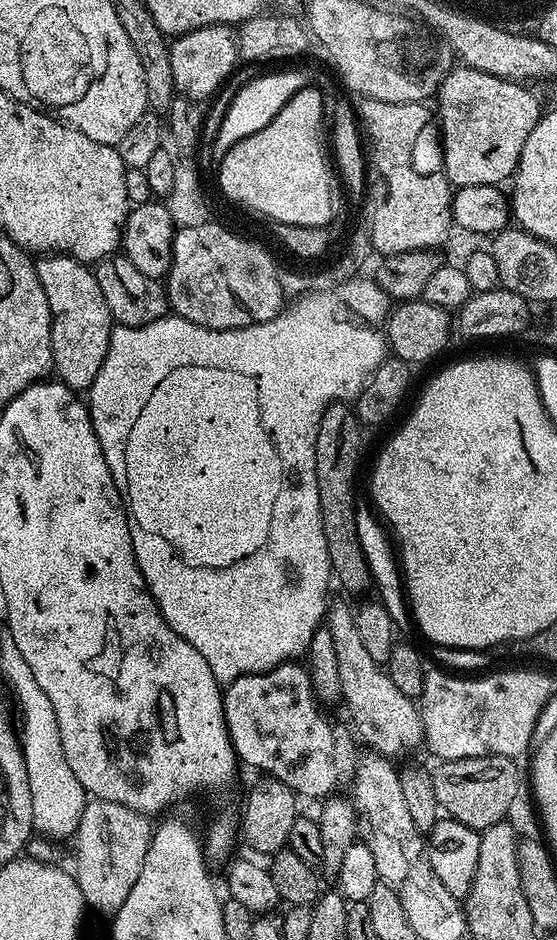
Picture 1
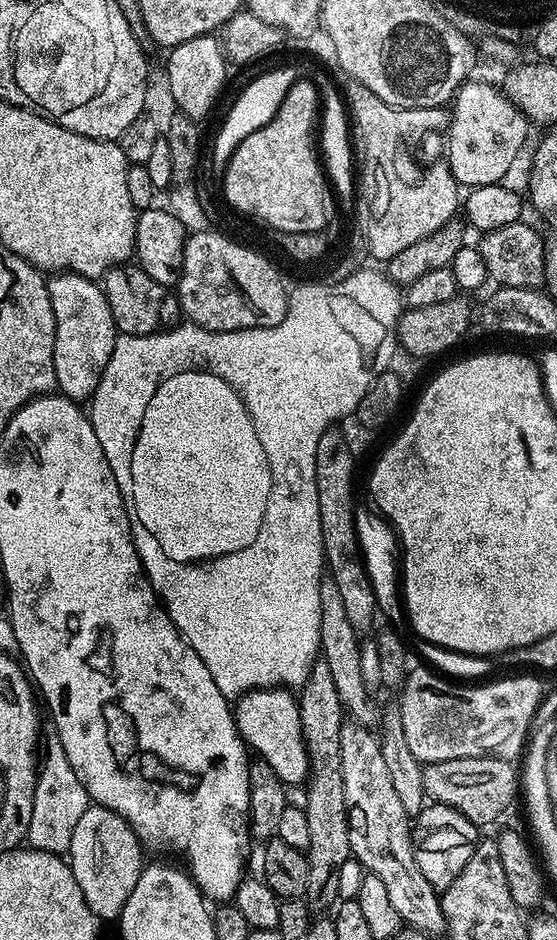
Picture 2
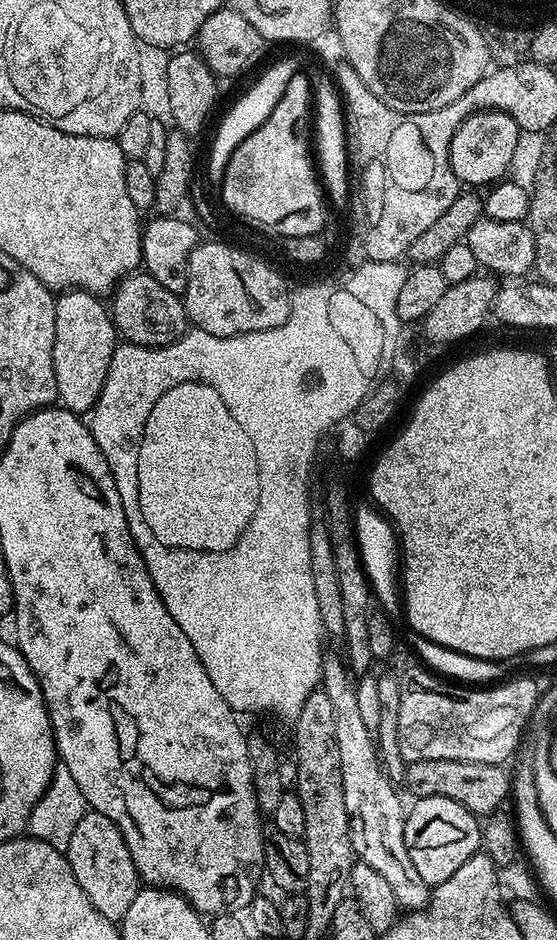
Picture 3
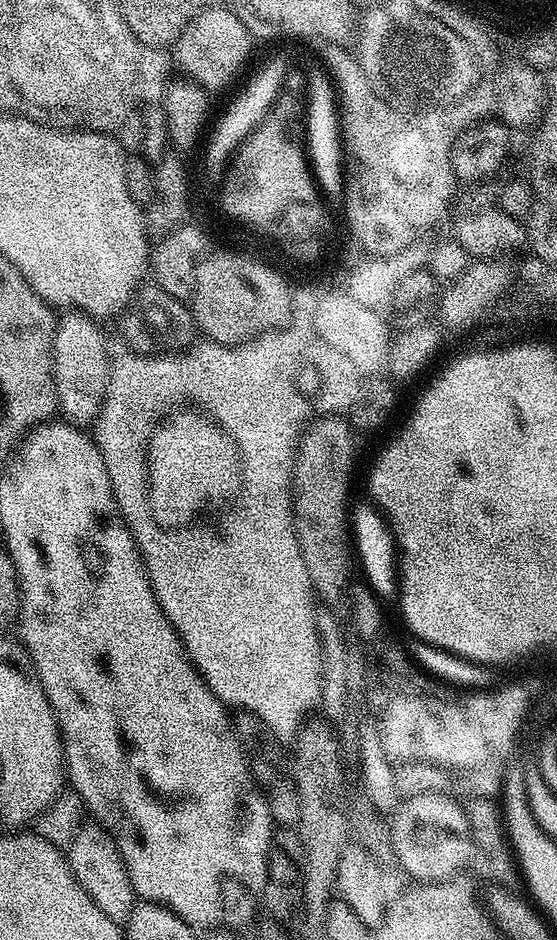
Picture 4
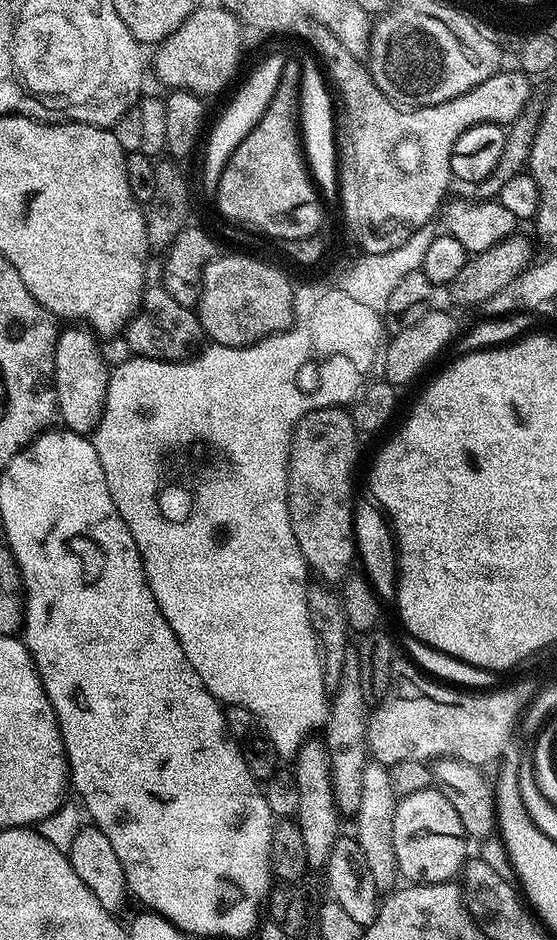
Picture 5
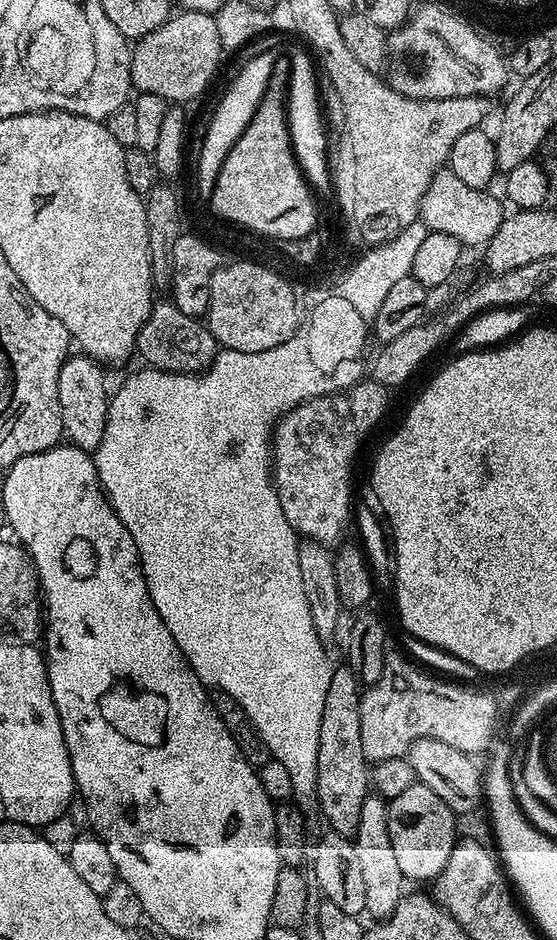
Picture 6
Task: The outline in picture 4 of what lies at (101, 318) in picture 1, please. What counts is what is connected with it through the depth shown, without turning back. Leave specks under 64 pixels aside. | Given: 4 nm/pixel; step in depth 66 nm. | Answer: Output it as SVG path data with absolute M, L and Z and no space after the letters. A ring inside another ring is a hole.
M65 311L59 317L56 343L52 345L52 371L56 374L58 412L67 423L77 426L95 425L106 398L110 355L104 345L104 332L96 324L99 323L82 311Z

